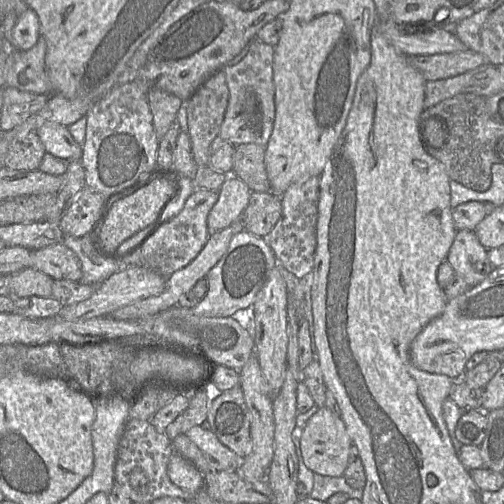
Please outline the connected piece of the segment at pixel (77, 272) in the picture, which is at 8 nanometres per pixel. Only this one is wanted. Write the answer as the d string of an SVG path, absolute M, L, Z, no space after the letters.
M62 242L32 250L29 267L39 270L53 280L78 282L82 277L79 258Z

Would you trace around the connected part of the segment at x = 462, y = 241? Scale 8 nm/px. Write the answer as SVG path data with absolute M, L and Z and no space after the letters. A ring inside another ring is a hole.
M457 230L446 260L455 274L473 287L484 281L496 268L489 261L487 251L474 231Z

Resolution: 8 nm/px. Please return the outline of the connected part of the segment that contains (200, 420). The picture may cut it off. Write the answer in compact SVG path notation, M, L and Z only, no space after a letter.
M199 391L191 395L187 409L167 427L165 433L168 438L172 441L190 428L202 426L207 421L208 407L207 391Z

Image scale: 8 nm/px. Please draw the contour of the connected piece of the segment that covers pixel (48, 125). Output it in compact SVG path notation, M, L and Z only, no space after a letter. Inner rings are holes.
M46 122L35 132L48 153L68 161L82 158L83 145L73 138L68 127L55 122Z

